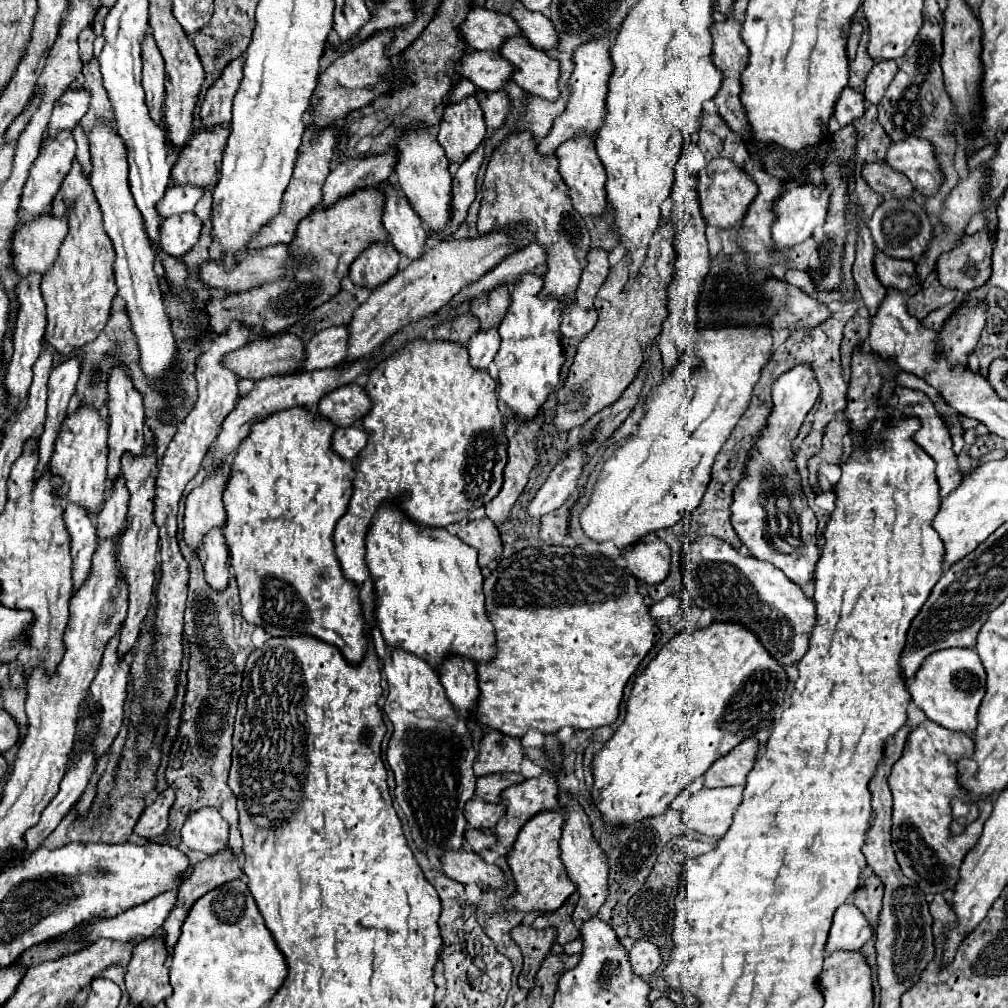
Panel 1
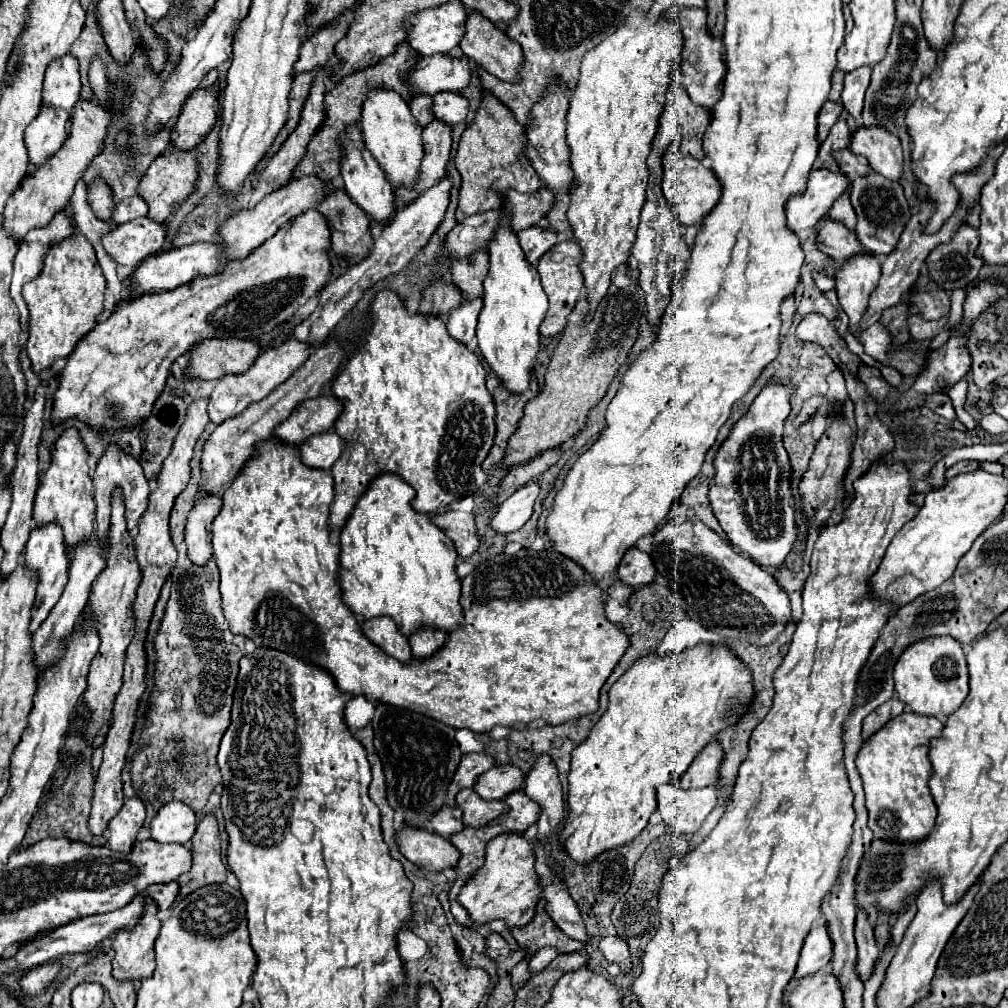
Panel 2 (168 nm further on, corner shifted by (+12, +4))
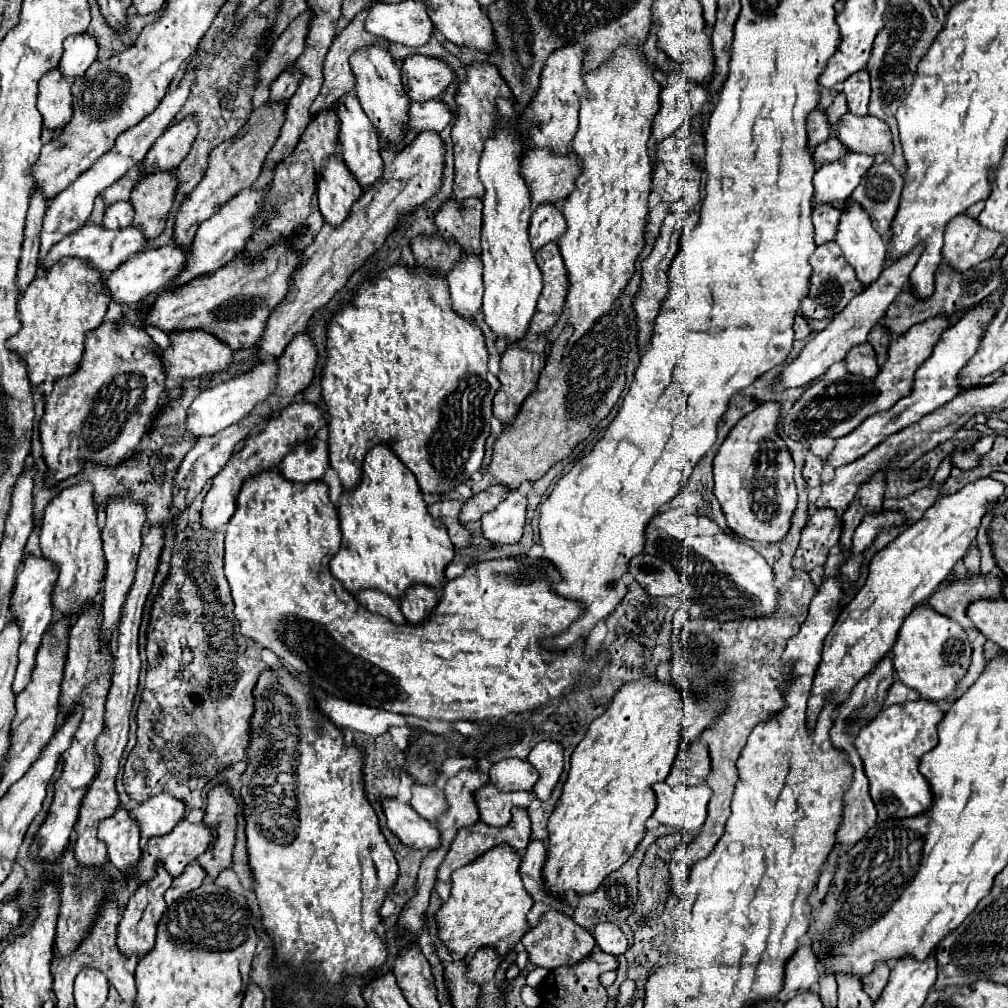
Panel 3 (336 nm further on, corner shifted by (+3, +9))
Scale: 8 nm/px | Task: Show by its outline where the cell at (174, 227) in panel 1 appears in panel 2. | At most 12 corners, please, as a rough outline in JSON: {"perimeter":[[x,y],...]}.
{"perimeter":[[144,216],[114,226],[102,246],[138,266],[162,248],[164,226]]}

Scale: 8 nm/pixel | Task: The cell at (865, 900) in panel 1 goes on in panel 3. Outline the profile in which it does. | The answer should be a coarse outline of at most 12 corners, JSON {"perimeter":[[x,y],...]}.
{"perimeter":[[877,963],[861,977],[863,989],[877,999],[887,985],[889,965]]}

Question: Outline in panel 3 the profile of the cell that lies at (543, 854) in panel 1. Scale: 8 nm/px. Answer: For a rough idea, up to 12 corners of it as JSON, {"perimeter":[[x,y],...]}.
{"perimeter":[[501,843],[453,873],[437,911],[453,959],[507,957],[529,931],[521,855]]}

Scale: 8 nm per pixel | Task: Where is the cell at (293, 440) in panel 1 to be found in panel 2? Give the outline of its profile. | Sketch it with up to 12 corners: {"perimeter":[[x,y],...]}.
{"perimeter":[[260,442],[212,524],[232,634],[486,732],[598,710],[628,648],[554,550],[408,664],[340,598],[334,480]]}

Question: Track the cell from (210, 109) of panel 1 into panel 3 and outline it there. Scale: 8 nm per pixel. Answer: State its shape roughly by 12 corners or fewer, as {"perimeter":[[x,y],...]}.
{"perimeter":[[189,119],[157,139],[143,161],[147,171],[179,167],[199,131]]}

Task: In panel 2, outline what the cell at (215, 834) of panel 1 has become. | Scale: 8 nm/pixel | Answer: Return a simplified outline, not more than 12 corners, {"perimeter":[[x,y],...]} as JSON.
{"perimeter":[[186,804],[158,808],[148,828],[156,842],[188,844],[198,818]]}

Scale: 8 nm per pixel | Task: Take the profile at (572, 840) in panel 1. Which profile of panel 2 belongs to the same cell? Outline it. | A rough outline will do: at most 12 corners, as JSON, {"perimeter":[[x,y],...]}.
{"perimeter":[[548,754],[536,758],[524,792],[540,806],[538,838],[556,832],[566,814],[558,768]]}

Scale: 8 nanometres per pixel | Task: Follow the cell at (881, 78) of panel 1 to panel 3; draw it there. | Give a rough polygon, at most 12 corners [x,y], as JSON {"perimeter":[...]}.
{"perimeter":[[869,71],[853,73],[841,85],[853,115],[865,117]]}

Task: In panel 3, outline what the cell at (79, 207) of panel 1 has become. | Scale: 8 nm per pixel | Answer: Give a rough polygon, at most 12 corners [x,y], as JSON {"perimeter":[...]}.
{"perimeter":[[63,257],[19,299],[31,385],[71,375],[111,297]]}

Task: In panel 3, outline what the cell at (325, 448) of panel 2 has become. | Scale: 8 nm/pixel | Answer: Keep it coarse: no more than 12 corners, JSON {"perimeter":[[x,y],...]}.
{"perimeter":[[329,443],[297,445],[281,465],[291,481],[317,481],[329,469]]}

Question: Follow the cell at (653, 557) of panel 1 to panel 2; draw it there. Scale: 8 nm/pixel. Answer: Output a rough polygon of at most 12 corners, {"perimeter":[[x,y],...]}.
{"perimeter":[[630,548],[618,578],[632,588],[652,584],[650,556]]}

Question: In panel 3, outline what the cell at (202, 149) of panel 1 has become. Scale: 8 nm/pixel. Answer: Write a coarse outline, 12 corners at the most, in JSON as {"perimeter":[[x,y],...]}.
{"perimeter":[[155,171],[135,185],[133,225],[159,237],[175,201],[173,171]]}

